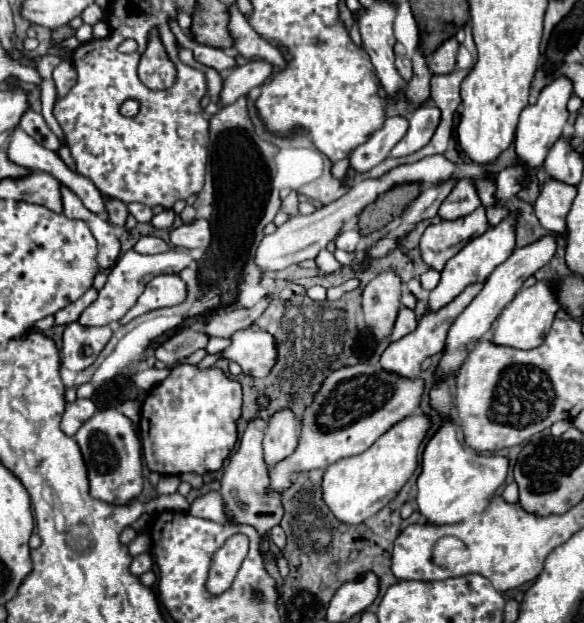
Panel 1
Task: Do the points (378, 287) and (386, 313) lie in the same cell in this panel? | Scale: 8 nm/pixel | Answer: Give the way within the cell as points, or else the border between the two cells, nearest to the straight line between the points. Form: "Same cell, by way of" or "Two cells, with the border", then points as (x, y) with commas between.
Same cell, by way of (385, 300)

